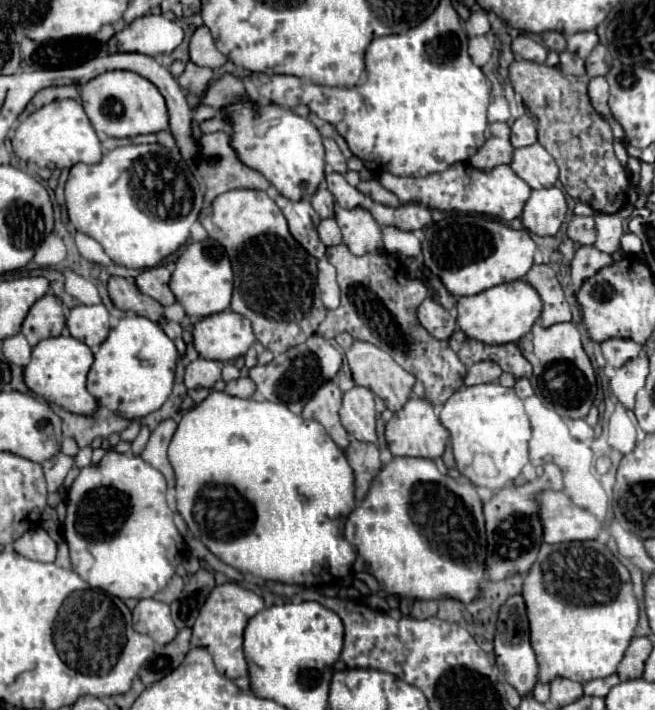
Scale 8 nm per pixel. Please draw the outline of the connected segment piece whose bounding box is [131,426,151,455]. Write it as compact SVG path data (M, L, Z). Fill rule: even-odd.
M142 426L138 436L132 442L132 451L134 454L139 455L143 449L145 448L149 437L150 437L150 430L146 426Z

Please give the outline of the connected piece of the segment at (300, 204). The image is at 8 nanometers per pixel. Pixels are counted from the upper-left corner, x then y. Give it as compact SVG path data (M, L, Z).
M282 195L276 197L276 205L282 209L290 233L294 235L294 239L316 259L322 259L326 253L326 245L320 241L318 237L318 223L320 217L318 213L312 209L308 199L300 199L300 201L290 201Z

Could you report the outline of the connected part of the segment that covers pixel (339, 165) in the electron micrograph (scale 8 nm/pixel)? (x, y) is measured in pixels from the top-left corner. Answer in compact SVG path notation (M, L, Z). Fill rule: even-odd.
M324 139L324 147L326 147L326 163L336 171L336 173L342 173L346 175L346 159L342 155L342 151L338 149L336 141L334 139Z

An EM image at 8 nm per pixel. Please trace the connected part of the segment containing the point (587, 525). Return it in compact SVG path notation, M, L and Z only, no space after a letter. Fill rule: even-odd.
M544 491L538 495L538 503L546 543L588 541L596 539L602 531L602 521L574 505L564 491Z

